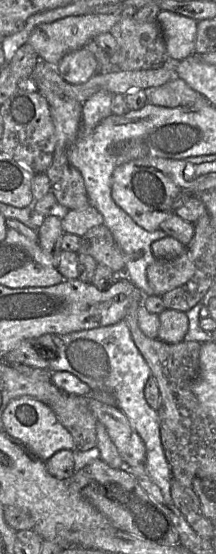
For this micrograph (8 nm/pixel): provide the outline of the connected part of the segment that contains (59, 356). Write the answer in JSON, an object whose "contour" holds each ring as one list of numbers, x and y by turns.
{"contour":[[124,320,116,324,89,330,81,330,68,334,47,333,35,339,39,348,44,348,47,354,47,369,50,372,65,371,75,375,91,390,102,390,114,394,117,401,117,408,120,409,129,419,130,424,139,434,146,447,146,461,144,463,146,472,150,479,160,488,164,499,173,503,171,495,172,473,165,458,161,443,159,416,156,410,152,409,144,397,144,387,152,376,151,370,142,354,134,344,129,327]]}

